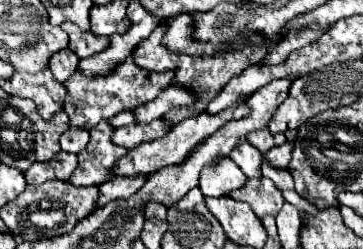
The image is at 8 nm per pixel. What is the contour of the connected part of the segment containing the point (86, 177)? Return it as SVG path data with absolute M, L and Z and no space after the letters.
M101 120L97 128L91 128L91 140L87 148L77 154L79 164L69 178L73 186L99 186L109 180L109 168L113 168L113 164L125 156L125 150L111 142L111 134L113 128L109 128L105 120Z

